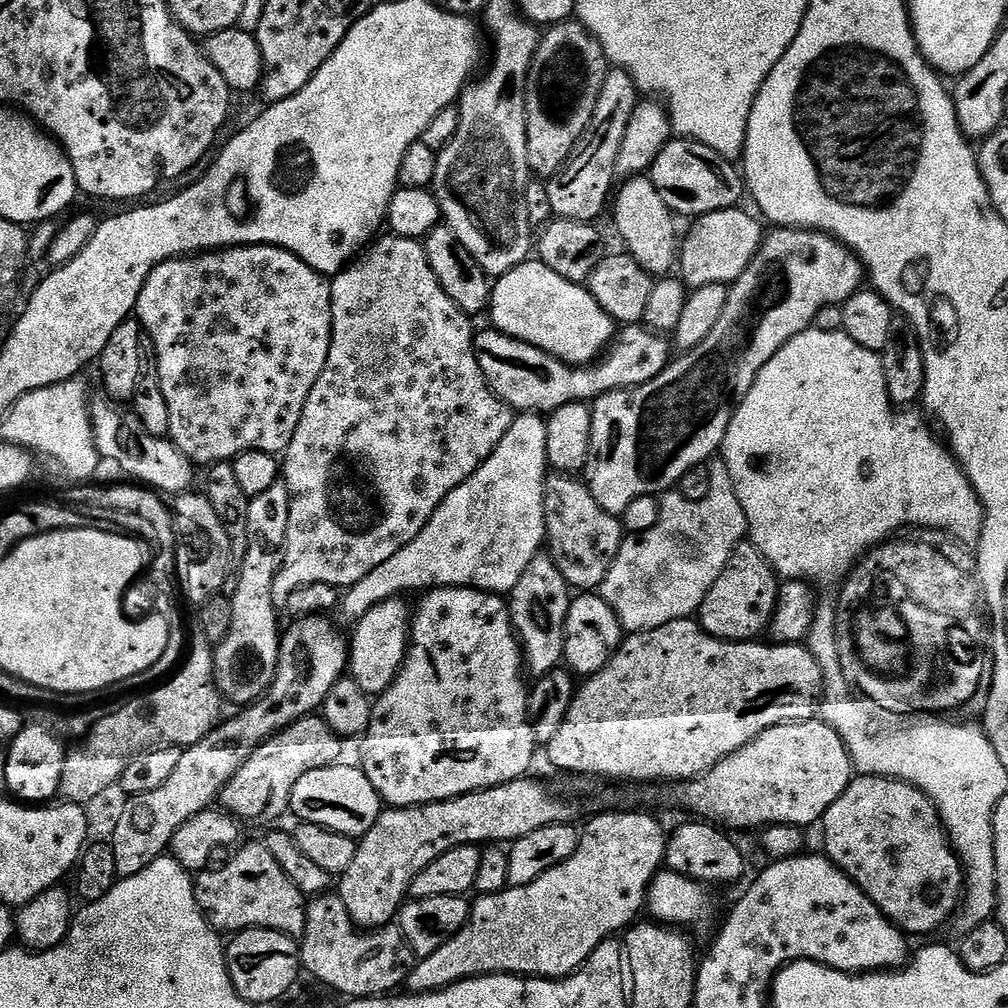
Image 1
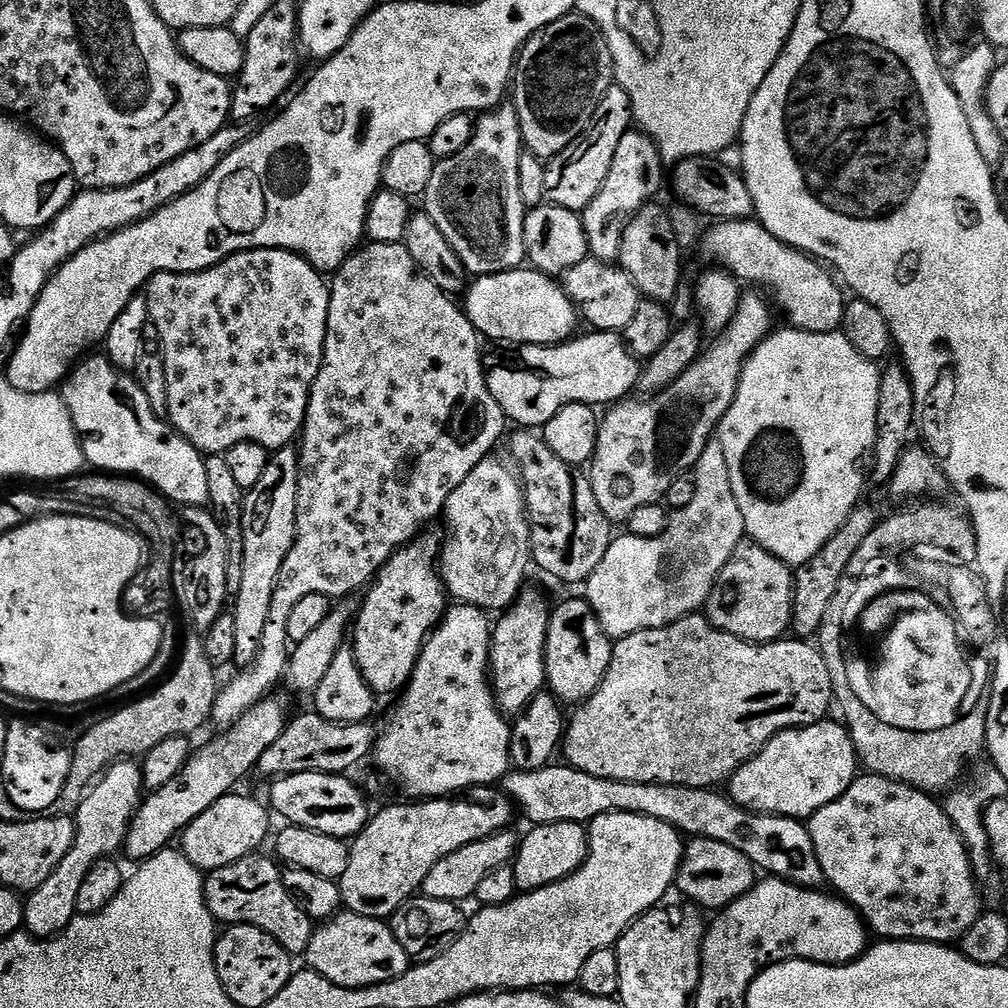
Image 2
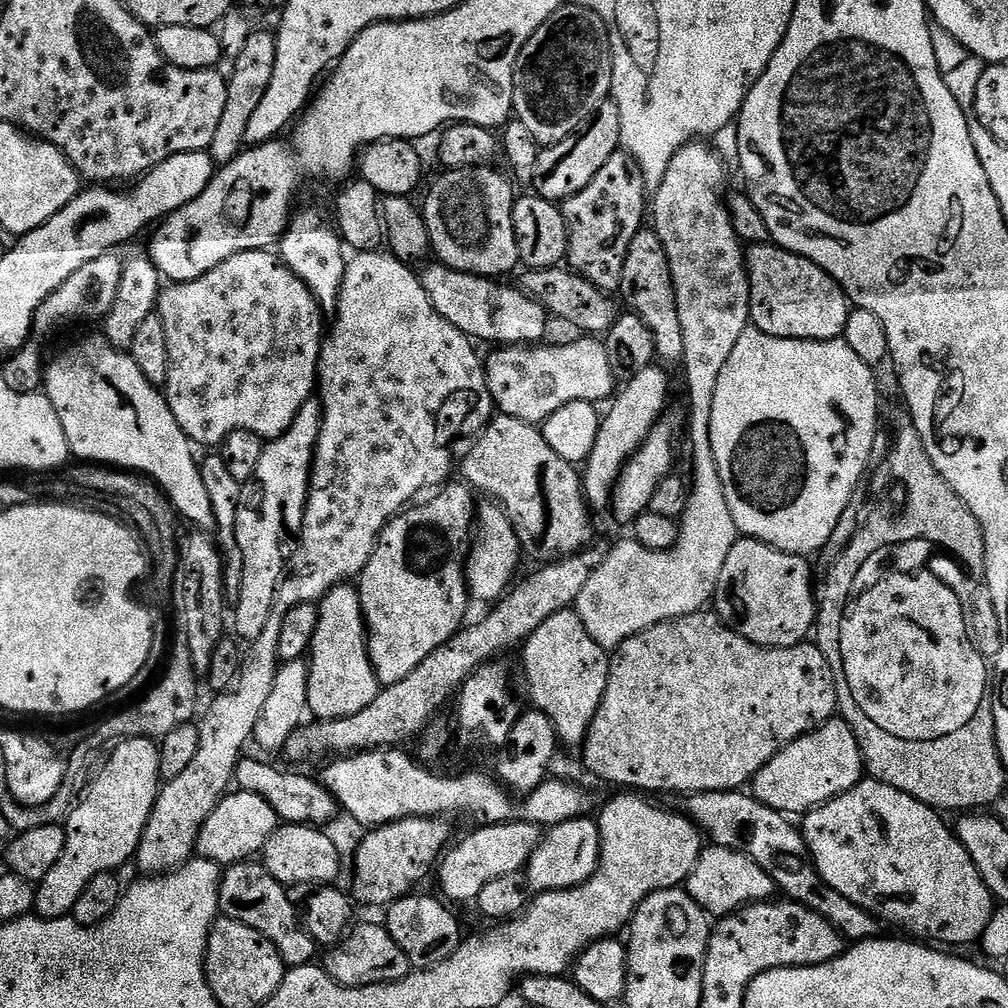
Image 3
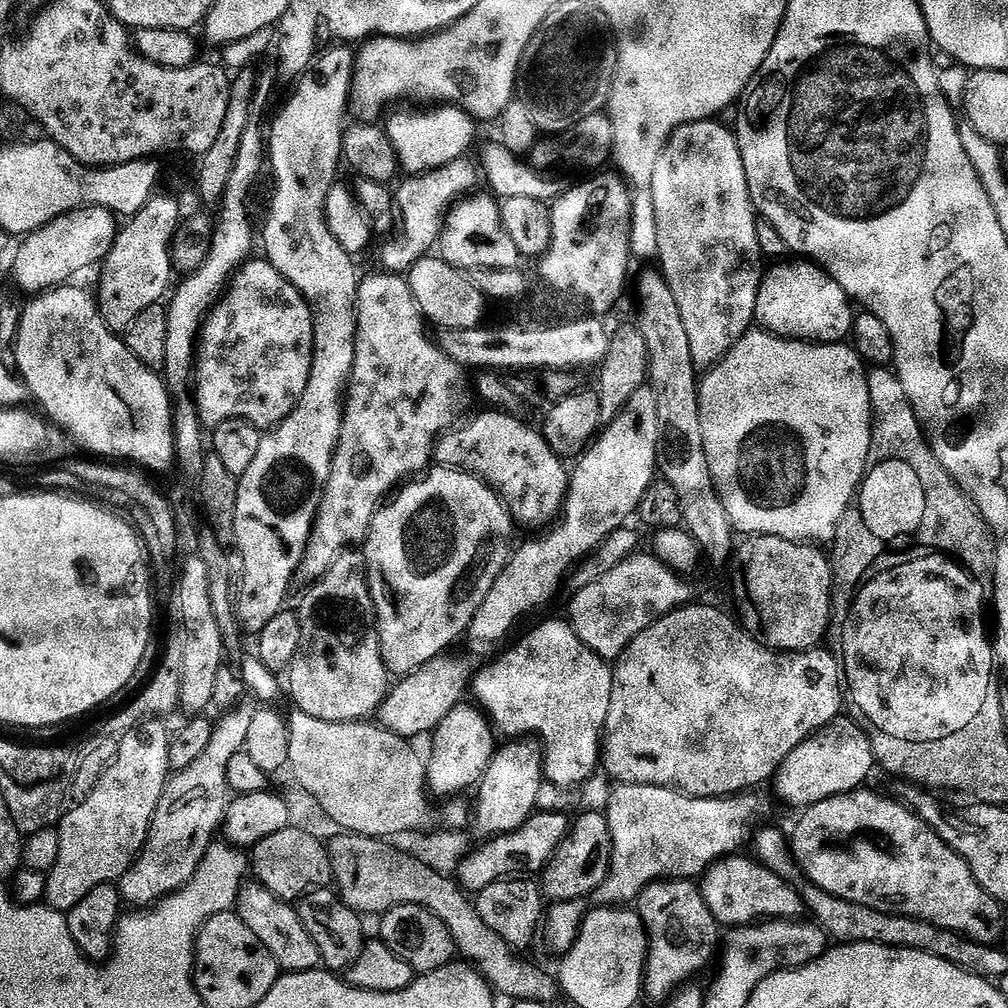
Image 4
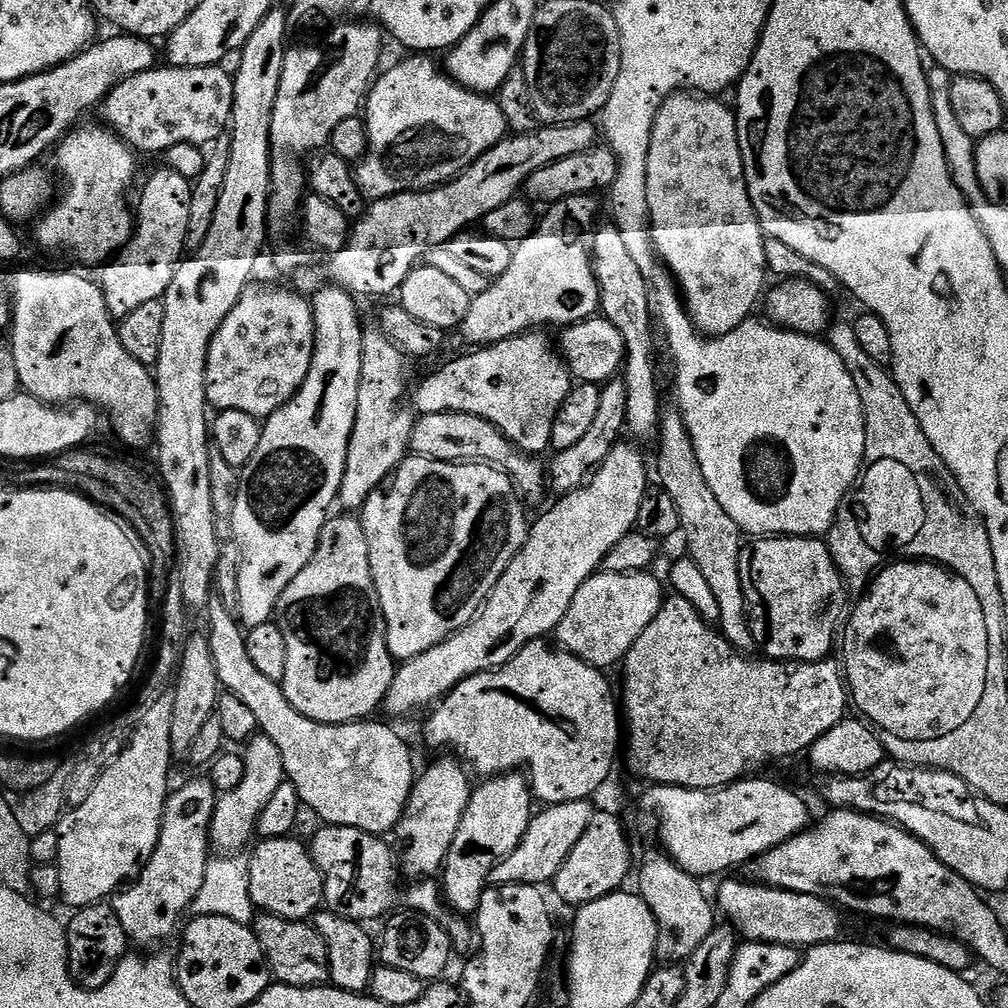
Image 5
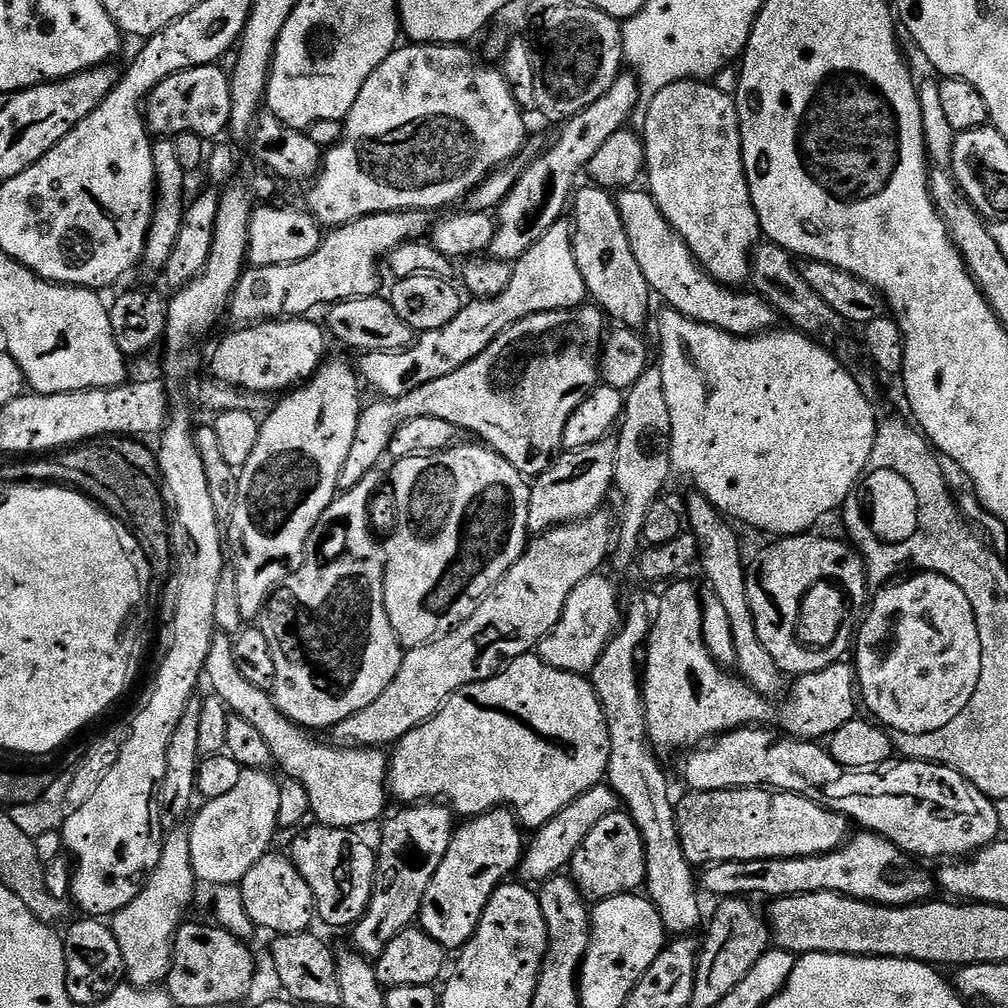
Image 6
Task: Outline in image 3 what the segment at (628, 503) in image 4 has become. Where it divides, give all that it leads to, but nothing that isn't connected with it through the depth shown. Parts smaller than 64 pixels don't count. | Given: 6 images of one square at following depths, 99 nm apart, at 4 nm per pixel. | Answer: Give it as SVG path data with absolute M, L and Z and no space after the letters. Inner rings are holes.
M659 367L647 368L623 381L622 387L611 397L607 405L608 412L606 408L603 413L598 442L594 442L594 450L582 468L584 499L587 500L589 509L607 509L611 505L612 491L624 464L639 450L642 442L646 442L652 427L665 415L664 406L668 402L668 391L671 390L672 384L663 372L665 369Z

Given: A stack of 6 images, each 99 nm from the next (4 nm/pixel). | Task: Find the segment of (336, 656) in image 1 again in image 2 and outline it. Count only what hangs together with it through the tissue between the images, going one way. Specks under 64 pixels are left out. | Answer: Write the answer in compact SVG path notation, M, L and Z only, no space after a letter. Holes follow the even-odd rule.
M268 695L246 710L232 725L225 727L217 740L212 740L201 748L199 745L186 762L182 774L174 778L174 782L166 782L162 790L148 792L141 799L124 839L123 855L128 855L135 862L143 862L169 847L183 833L184 828L190 826L194 818L198 818L198 814L210 810L218 798L229 795L235 789L232 787L251 768L253 771L259 765L262 754L266 754L266 750L270 750L270 746L274 746L274 742L278 742L278 738L282 738L288 729L288 704L277 696Z

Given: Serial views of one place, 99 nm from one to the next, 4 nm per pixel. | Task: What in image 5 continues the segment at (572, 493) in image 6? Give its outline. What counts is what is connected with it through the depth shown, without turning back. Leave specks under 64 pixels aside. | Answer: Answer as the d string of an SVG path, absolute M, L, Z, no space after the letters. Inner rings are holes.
M613 378L600 389L598 400L598 415L590 425L590 434L582 437L582 442L577 442L575 446L570 446L570 450L562 450L555 453L550 464L550 488L565 494L573 492L575 488L582 487L588 477L599 468L602 461L608 457L610 450L615 444L621 443L625 435L628 419L626 418L626 386L623 379Z

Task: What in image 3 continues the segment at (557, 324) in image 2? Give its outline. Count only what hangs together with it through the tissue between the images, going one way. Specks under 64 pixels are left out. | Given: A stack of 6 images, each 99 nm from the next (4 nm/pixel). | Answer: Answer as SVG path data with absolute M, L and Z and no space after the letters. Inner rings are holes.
M432 262L425 272L422 272L424 289L430 294L430 302L434 302L434 308L446 322L458 326L473 341L497 340L495 343L500 346L528 346L533 342L540 342L544 331L548 328L550 317L547 309L538 300L532 300L519 287L499 288L495 279L487 276L473 276L470 272L456 272L453 268L439 262Z

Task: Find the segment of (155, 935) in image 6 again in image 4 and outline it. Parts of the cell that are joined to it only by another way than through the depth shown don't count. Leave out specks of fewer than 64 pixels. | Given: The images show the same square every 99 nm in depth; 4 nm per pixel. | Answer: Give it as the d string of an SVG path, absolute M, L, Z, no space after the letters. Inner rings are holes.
M246 704L225 713L221 721L215 723L213 737L201 757L169 779L151 820L143 850L137 853L130 870L118 881L120 897L127 905L151 907L170 893L184 888L196 874L202 858L223 827L230 803L227 767L235 754L245 751L253 714L254 710Z

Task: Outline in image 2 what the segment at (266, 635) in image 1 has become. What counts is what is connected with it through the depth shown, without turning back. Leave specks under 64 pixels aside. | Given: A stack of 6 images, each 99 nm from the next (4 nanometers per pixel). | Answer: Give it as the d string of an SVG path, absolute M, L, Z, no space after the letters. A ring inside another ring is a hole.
M295 447L277 448L269 455L266 471L262 474L262 482L258 486L247 489L242 514L242 534L244 535L244 561L242 562L242 590L234 597L234 627L238 629L238 646L235 663L247 666L256 661L260 649L262 630L266 627L266 618L270 614L270 598L276 589L276 580L282 570L282 562L286 562L286 554L296 541L296 499L298 498L298 470L300 454Z

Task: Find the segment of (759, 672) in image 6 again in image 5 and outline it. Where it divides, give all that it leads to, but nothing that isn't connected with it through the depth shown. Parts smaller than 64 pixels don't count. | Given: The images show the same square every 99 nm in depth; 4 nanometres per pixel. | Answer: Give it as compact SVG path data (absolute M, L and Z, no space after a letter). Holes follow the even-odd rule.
M679 410L665 411L660 417L660 434L658 445L660 453L656 456L654 472L660 475L659 487L670 498L674 498L674 506L678 506L680 532L688 543L687 555L702 570L710 591L718 602L718 631L734 646L737 652L752 654L757 651L756 639L748 617L746 594L742 590L742 574L740 573L740 554L742 551L742 533L738 522L722 510L722 502L714 498L714 490L710 490L710 482L706 482L706 474L702 474L702 466L698 466L698 454L694 450L694 442L688 433L686 422Z

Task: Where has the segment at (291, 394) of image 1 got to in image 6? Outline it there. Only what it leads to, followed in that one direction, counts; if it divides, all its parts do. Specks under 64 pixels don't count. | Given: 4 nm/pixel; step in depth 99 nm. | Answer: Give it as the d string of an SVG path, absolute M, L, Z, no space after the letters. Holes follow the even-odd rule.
M281 318L237 327L237 332L230 333L217 346L212 356L211 375L219 383L240 388L243 392L265 394L283 393L311 380L325 359L326 332L321 325L319 328L310 321L308 318Z

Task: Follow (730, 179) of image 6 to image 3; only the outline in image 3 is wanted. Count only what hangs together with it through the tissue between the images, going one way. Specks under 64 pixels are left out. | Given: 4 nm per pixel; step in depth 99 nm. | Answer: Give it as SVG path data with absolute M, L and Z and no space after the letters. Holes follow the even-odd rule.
M693 142L680 148L650 200L650 220L656 223L654 230L670 262L678 318L682 321L682 369L692 407L692 428L700 434L710 430L714 390L718 378L722 378L722 366L734 354L738 338L751 321L746 248L732 225L724 197L724 164L719 154L706 145Z

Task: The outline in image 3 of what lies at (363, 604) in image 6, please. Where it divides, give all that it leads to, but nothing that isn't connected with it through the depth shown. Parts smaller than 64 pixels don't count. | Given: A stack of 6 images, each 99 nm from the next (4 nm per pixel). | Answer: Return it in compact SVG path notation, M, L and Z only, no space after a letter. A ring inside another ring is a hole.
M341 586L330 590L324 599L319 601L320 617L318 630L314 630L314 638L310 649L309 698L308 709L316 720L341 720L350 714L358 714L358 710L366 710L382 685L377 682L368 657L368 626L364 623L364 611L359 591L352 586Z

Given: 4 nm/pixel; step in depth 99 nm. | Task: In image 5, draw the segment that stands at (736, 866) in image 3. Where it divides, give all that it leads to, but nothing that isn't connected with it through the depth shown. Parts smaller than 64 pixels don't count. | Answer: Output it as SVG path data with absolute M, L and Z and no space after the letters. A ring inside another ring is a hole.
M748 880L726 881L720 888L720 904L718 900L719 911L724 911L733 920L731 923L742 936L744 934L745 941L785 944L791 948L807 950L818 944L831 944L841 939L842 912L835 903L825 900L822 896L769 888L766 884Z

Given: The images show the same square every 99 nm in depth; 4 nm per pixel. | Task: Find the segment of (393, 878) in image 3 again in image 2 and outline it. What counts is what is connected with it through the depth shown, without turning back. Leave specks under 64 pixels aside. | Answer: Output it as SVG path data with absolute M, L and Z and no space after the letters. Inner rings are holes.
M497 794L492 804L451 804L448 798L435 802L408 802L392 804L373 815L368 824L350 844L350 863L339 880L343 907L354 914L373 916L387 921L404 901L421 891L430 862L446 858L454 850L483 836L509 827L508 819L514 813L507 796Z

